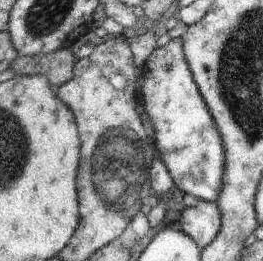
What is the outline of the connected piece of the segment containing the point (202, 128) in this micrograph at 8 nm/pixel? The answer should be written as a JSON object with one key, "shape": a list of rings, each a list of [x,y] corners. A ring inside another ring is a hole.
{"shape":[[[181,37],[172,39],[163,47],[156,47],[142,68],[143,80],[139,98],[152,124],[154,132],[152,142],[154,142],[157,157],[164,163],[164,166],[167,166],[176,187],[182,192],[196,196],[198,200],[215,203],[221,189],[221,176],[224,168],[222,141],[217,126],[194,82],[184,54]]]}

